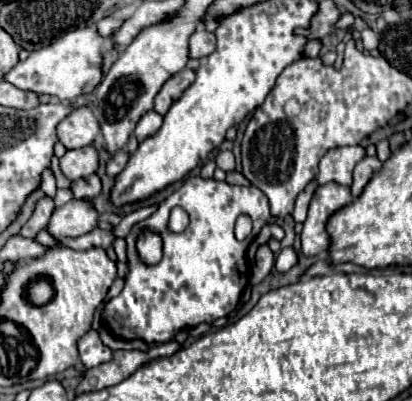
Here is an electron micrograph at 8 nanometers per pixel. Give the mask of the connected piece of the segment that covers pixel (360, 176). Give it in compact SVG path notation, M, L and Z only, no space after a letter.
M365 157L357 163L355 171L353 171L353 185L351 185L351 193L353 199L357 199L363 191L363 187L369 183L369 179L373 177L373 173L377 173L383 167L383 163L377 157Z

